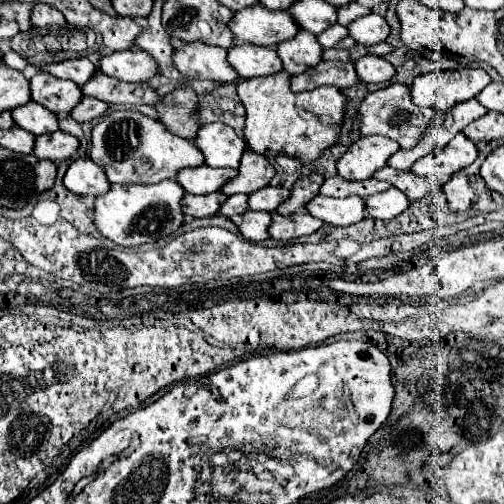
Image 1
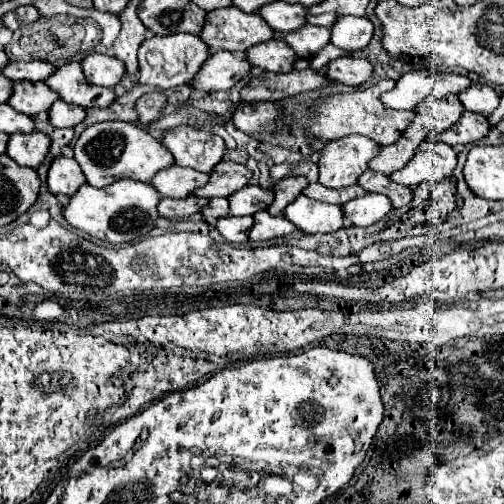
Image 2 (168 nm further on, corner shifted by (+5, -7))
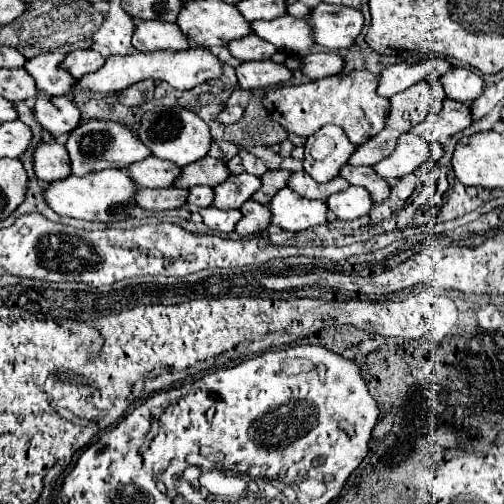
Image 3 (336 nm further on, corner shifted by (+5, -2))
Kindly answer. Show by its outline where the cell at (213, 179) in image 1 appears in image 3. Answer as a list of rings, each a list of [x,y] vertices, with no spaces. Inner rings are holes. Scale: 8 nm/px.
[[[150,157],[150,159],[144,159],[142,163],[130,165],[128,173],[134,179],[134,183],[138,183],[138,187],[162,189],[162,187],[174,185],[178,175],[182,173],[182,167],[178,167],[176,163],[162,161],[158,157]]]

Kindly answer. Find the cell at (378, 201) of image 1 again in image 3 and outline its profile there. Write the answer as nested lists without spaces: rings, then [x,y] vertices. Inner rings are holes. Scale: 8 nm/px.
[[[350,185],[346,191],[330,195],[326,205],[338,219],[352,221],[352,219],[358,219],[370,211],[372,199],[364,187]]]

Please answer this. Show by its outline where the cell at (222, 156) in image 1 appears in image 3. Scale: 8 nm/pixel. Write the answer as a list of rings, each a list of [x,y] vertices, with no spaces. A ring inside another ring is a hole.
[[[156,107],[154,111],[144,113],[142,125],[138,129],[138,137],[146,147],[150,147],[154,157],[178,163],[180,167],[186,167],[206,157],[212,145],[208,125],[194,111],[188,111],[184,107]]]

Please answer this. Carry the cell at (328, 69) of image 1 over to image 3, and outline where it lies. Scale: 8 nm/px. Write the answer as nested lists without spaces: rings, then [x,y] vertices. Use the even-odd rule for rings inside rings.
[[[246,61],[236,67],[236,77],[244,91],[252,91],[288,83],[292,81],[292,71],[274,61]]]

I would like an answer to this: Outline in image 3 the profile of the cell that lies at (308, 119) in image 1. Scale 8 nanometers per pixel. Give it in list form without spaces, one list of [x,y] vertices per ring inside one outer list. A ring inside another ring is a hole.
[[[228,105],[228,107],[224,107],[224,109],[222,109],[222,113],[218,115],[218,121],[228,125],[228,123],[238,121],[238,119],[242,117],[242,113],[244,113],[244,109],[242,109],[240,105]]]

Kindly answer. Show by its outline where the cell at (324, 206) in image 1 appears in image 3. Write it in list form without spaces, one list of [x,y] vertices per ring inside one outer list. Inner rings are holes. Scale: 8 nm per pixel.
[[[284,187],[282,191],[278,191],[278,195],[274,195],[274,199],[270,201],[270,211],[272,223],[286,231],[304,231],[328,221],[328,205],[324,201],[306,199],[290,187]]]

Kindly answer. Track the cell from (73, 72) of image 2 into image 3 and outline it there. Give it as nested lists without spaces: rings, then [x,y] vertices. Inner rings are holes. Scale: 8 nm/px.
[[[60,51],[42,53],[26,61],[24,69],[36,79],[36,87],[40,95],[52,95],[52,97],[72,95],[76,79],[62,69],[60,65],[62,61],[64,55]]]

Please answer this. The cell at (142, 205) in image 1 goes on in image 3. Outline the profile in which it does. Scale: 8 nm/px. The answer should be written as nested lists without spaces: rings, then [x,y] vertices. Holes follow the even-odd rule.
[[[106,169],[106,171],[98,171],[96,175],[86,175],[86,177],[70,175],[62,181],[54,181],[50,189],[44,191],[44,199],[58,215],[84,219],[84,221],[120,223],[132,217],[130,209],[136,207],[134,203],[136,193],[138,193],[138,187],[126,169]]]

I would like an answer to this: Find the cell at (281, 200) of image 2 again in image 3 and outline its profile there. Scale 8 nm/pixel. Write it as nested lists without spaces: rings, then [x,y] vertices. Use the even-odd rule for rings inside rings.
[[[286,169],[268,171],[268,173],[262,177],[262,187],[252,195],[252,199],[258,201],[258,203],[262,203],[262,205],[268,205],[270,199],[272,199],[282,187],[286,187],[286,179],[290,179],[290,171],[286,171]]]

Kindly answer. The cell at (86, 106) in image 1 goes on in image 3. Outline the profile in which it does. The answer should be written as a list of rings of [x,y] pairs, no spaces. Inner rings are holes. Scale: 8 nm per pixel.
[[[40,95],[34,105],[34,115],[38,123],[52,135],[70,133],[80,125],[80,109],[74,105],[74,101],[66,101],[64,107],[56,107],[54,97]]]

